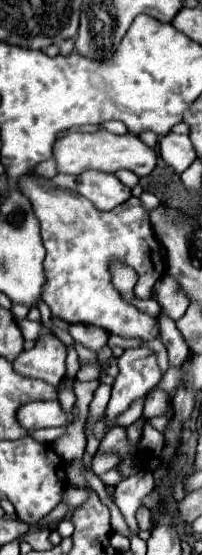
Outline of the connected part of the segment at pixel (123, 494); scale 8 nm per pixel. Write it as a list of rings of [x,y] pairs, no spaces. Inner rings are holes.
[[[141,471],[120,481],[114,487],[115,503],[120,509],[132,535],[138,534],[136,512],[142,505],[142,500],[154,489],[154,475],[149,471]]]

